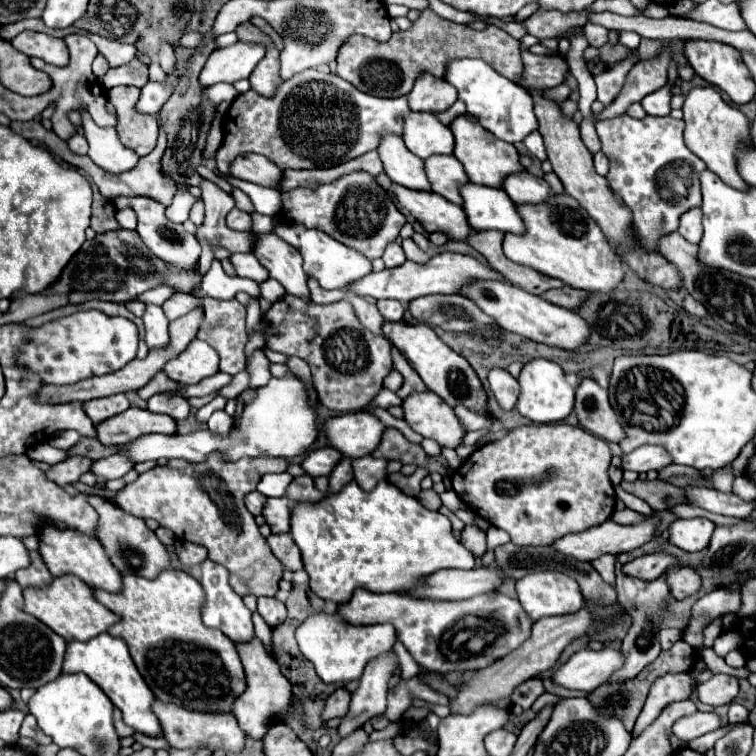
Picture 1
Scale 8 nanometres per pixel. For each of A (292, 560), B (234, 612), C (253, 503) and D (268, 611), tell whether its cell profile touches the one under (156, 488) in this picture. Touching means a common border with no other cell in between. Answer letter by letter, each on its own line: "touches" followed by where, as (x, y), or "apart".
A: touches (274, 554)
B: touches (228, 576)
C: touches (244, 502)
D: touches (266, 596)

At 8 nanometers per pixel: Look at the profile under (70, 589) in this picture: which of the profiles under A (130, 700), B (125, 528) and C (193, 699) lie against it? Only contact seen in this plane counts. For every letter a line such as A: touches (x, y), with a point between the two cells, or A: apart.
A: touches (88, 639)
B: apart
C: touches (106, 608)

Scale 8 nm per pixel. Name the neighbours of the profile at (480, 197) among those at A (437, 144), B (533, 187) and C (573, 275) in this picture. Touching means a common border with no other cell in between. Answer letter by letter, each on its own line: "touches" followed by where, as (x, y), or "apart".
A: apart
B: touches (508, 197)
C: touches (519, 219)

